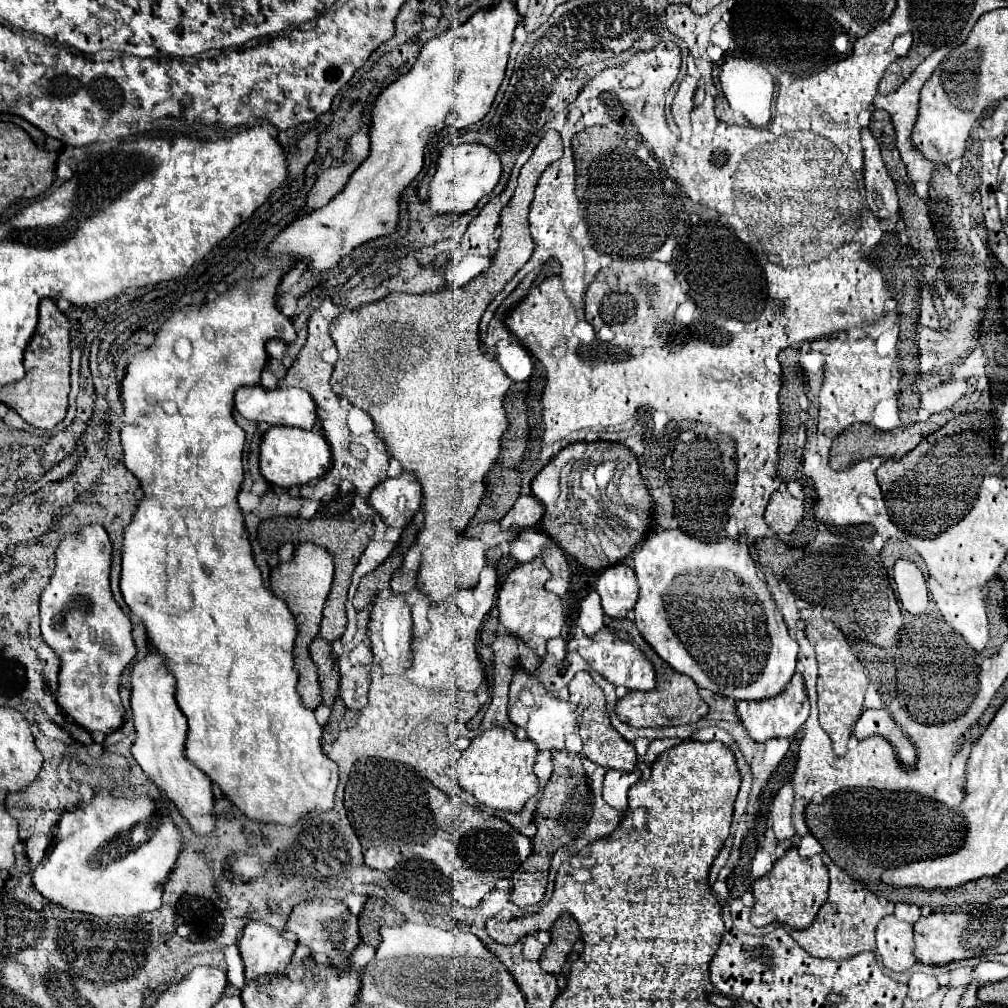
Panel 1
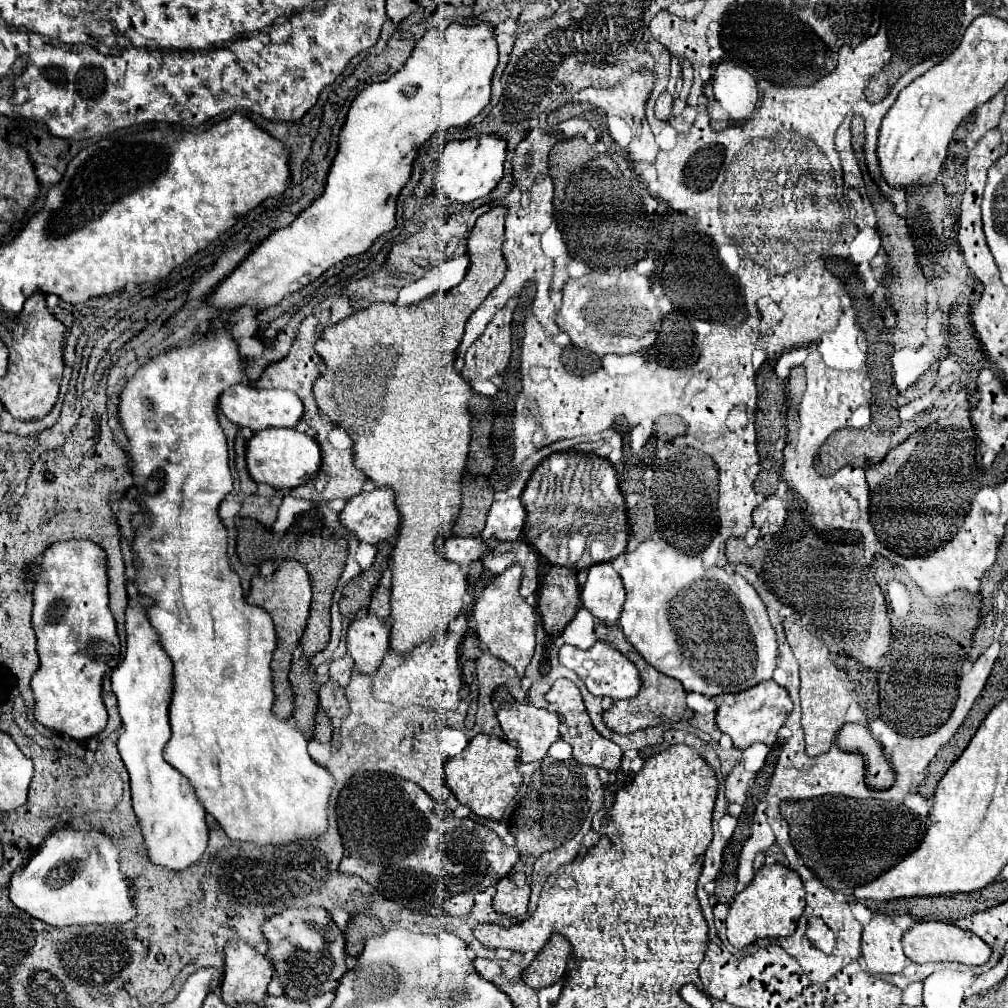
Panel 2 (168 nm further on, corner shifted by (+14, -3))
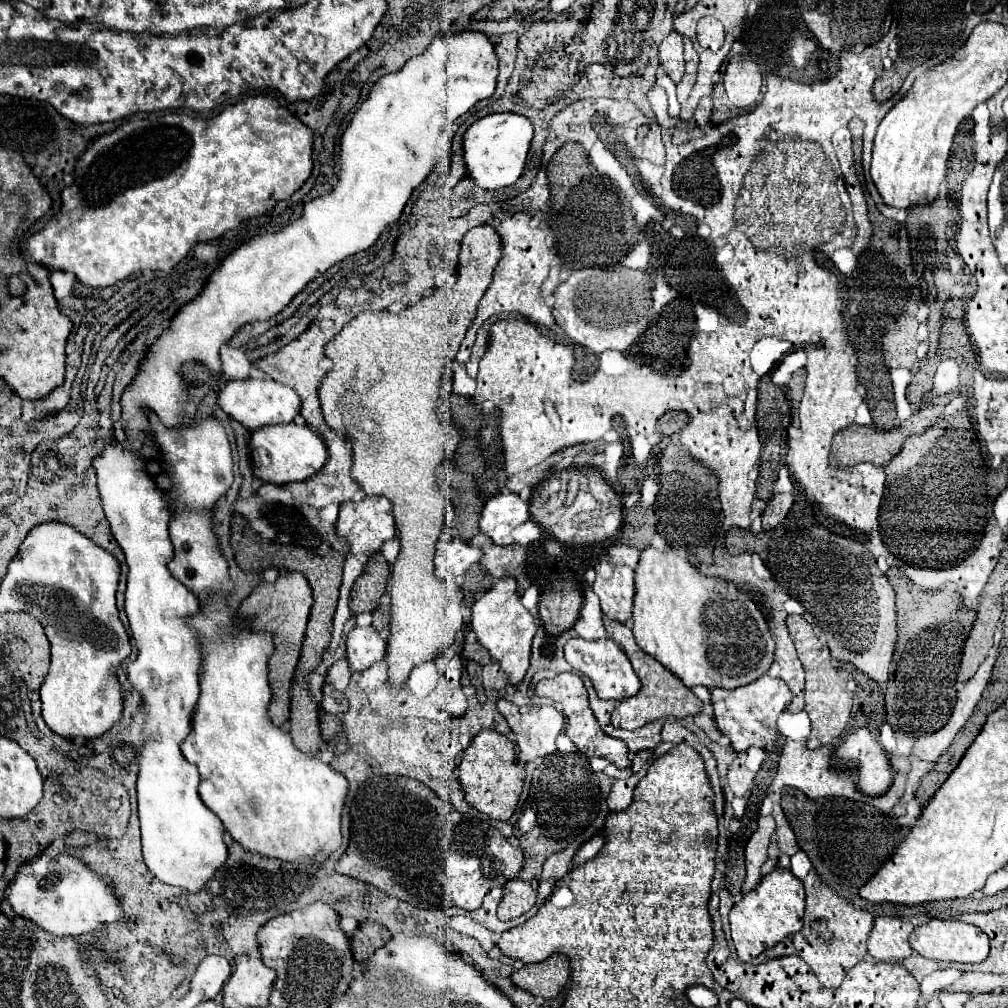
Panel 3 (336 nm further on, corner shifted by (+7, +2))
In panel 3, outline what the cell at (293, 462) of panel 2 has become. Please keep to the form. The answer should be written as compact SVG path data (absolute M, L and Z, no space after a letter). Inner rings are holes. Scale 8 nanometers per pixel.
M266 425L252 431L250 437L250 457L252 471L258 479L274 485L286 485L292 481L304 481L320 471L328 459L328 449L324 439L308 425Z

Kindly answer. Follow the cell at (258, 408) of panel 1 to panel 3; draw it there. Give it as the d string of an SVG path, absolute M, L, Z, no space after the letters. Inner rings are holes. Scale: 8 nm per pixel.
M274 379L226 381L224 389L218 393L218 405L224 413L228 413L234 421L242 423L250 431L264 425L290 423L300 413L300 397L296 395L296 391L282 383L276 383Z

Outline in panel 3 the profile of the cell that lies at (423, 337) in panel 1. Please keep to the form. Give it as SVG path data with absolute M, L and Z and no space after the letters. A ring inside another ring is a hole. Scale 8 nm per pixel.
M488 225L470 229L464 235L458 257L458 281L452 287L436 287L430 297L420 299L416 305L406 307L400 313L388 311L362 311L356 319L346 323L342 331L324 347L328 359L332 359L332 371L324 377L318 395L322 413L328 427L334 433L344 435L352 443L352 477L366 493L366 497L386 497L394 507L396 537L400 541L400 555L394 563L390 577L390 637L386 649L388 683L392 689L400 689L410 671L426 661L432 661L440 649L454 643L456 633L462 629L462 589L440 581L434 575L434 549L444 529L446 499L438 493L436 467L446 461L448 441L456 447L460 433L446 429L436 415L436 401L440 397L442 375L448 359L454 359L464 339L466 329L474 321L478 301L492 283L492 271L502 255L502 241Z

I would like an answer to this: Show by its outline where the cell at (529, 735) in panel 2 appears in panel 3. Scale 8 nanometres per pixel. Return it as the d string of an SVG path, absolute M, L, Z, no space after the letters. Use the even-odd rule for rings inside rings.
M500 699L498 711L504 715L516 735L520 763L556 753L556 737L564 729L564 715L556 707L516 707L514 703Z

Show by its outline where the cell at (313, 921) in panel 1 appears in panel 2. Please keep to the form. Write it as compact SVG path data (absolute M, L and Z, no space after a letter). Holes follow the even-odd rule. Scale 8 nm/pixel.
M315 906L285 908L279 916L271 916L269 920L265 920L263 934L269 942L267 956L273 960L275 974L281 978L285 994L293 1000L309 1000L313 996L327 992L327 990L335 990L341 976L347 972L347 968L345 968L347 954L345 954L343 932L337 928L337 924L333 922L333 918L329 916L329 912L325 908L315 908Z

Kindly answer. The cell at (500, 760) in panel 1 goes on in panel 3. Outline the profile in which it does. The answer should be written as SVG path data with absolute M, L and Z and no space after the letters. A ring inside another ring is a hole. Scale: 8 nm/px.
M480 731L472 741L470 747L462 755L462 763L458 767L458 779L462 783L462 789L466 793L466 801L478 809L480 813L488 815L490 819L508 821L518 805L518 797L522 793L522 783L526 771L516 765L514 755L514 743L496 733L496 731Z

